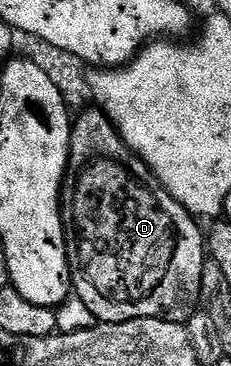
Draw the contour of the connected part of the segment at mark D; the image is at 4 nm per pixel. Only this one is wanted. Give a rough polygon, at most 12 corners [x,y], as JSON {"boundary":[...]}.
{"boundary":[[99,107],[72,122],[62,201],[72,289],[97,322],[187,322],[180,243],[100,151],[132,151]]}

